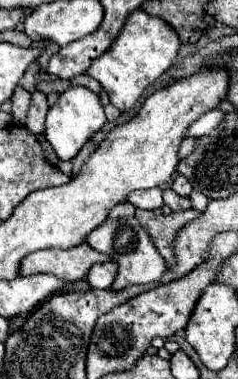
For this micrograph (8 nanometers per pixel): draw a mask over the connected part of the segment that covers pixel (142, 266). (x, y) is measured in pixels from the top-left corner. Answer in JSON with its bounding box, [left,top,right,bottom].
[87,203,167,291]

